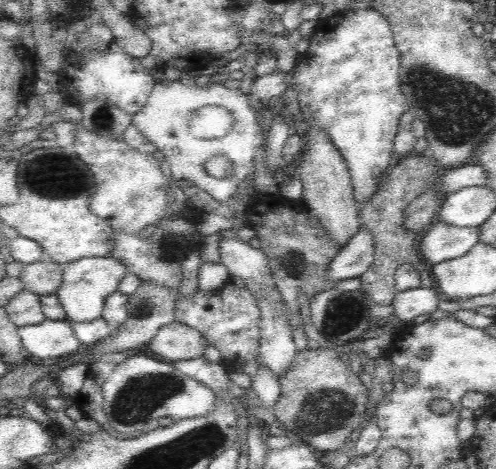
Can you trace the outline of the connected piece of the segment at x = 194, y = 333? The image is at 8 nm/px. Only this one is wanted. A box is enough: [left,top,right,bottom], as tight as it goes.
[148,320,208,363]

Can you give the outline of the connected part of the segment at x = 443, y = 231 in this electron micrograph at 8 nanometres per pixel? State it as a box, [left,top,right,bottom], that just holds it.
[419,219,478,266]

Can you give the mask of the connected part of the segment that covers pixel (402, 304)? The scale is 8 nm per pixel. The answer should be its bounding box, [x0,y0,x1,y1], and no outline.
[392,288,438,322]

